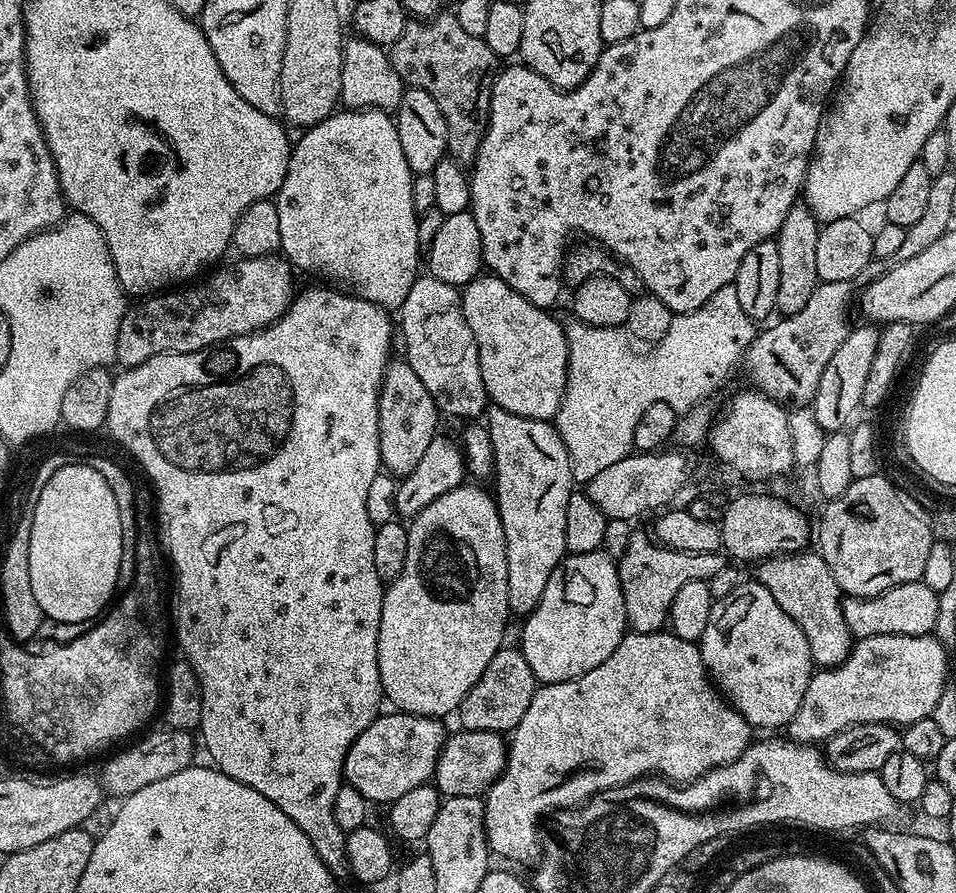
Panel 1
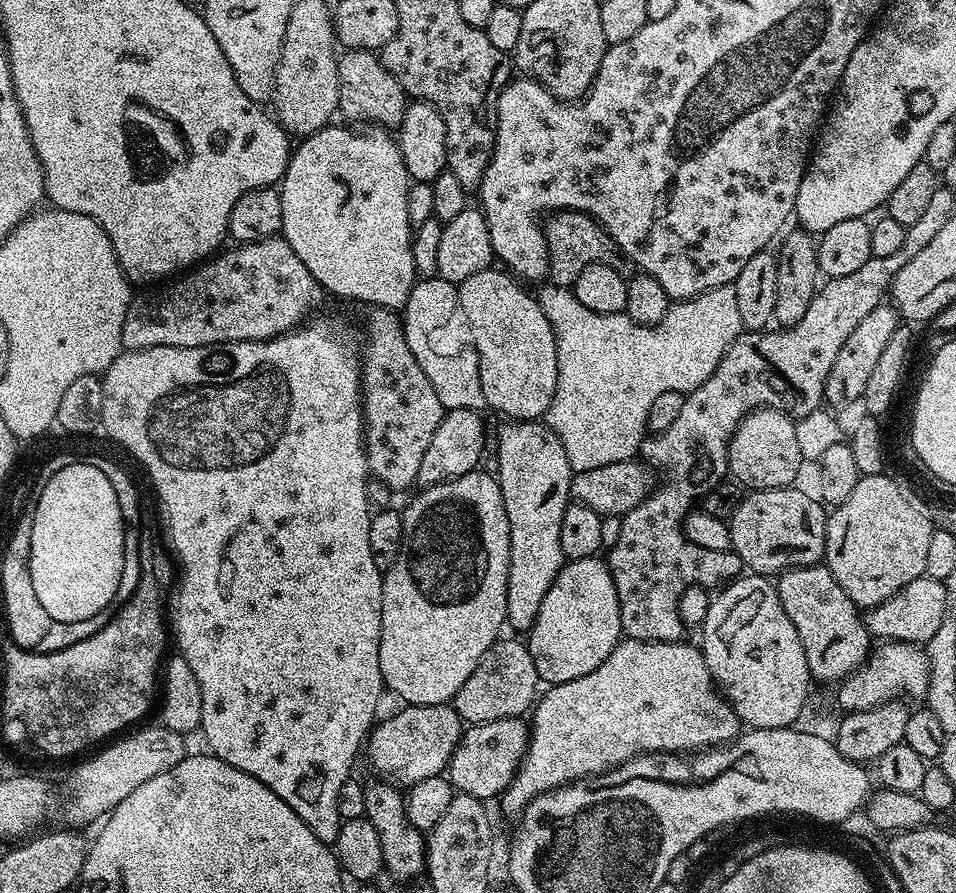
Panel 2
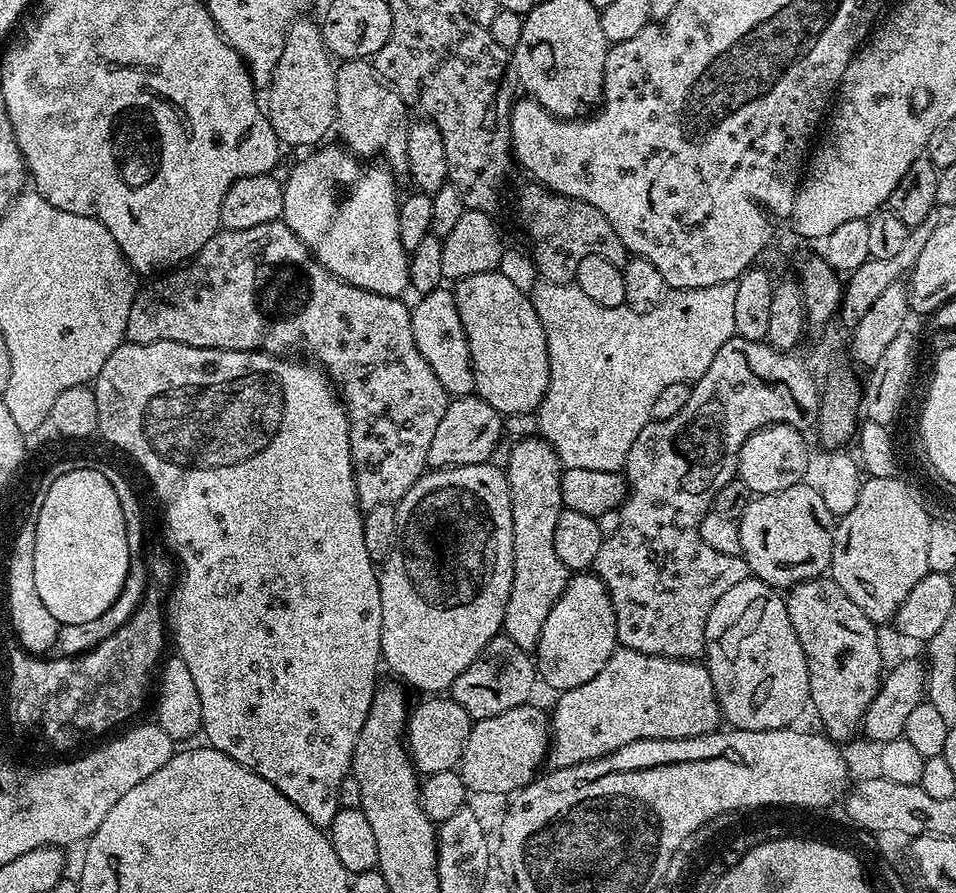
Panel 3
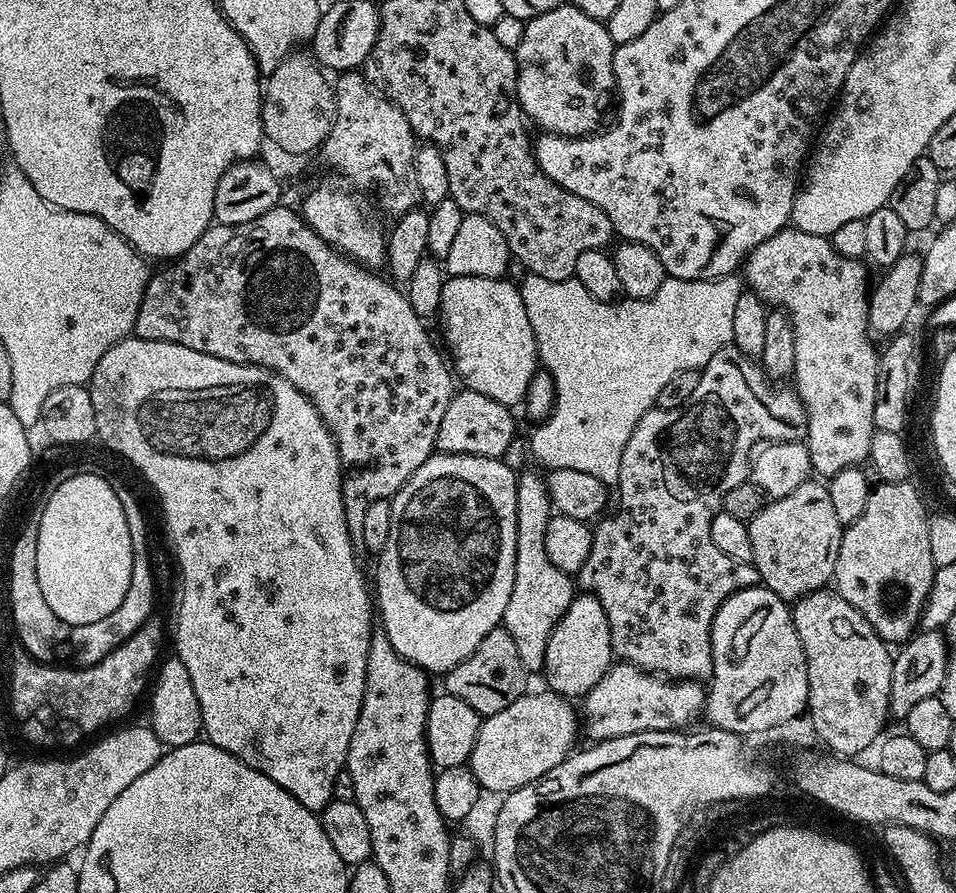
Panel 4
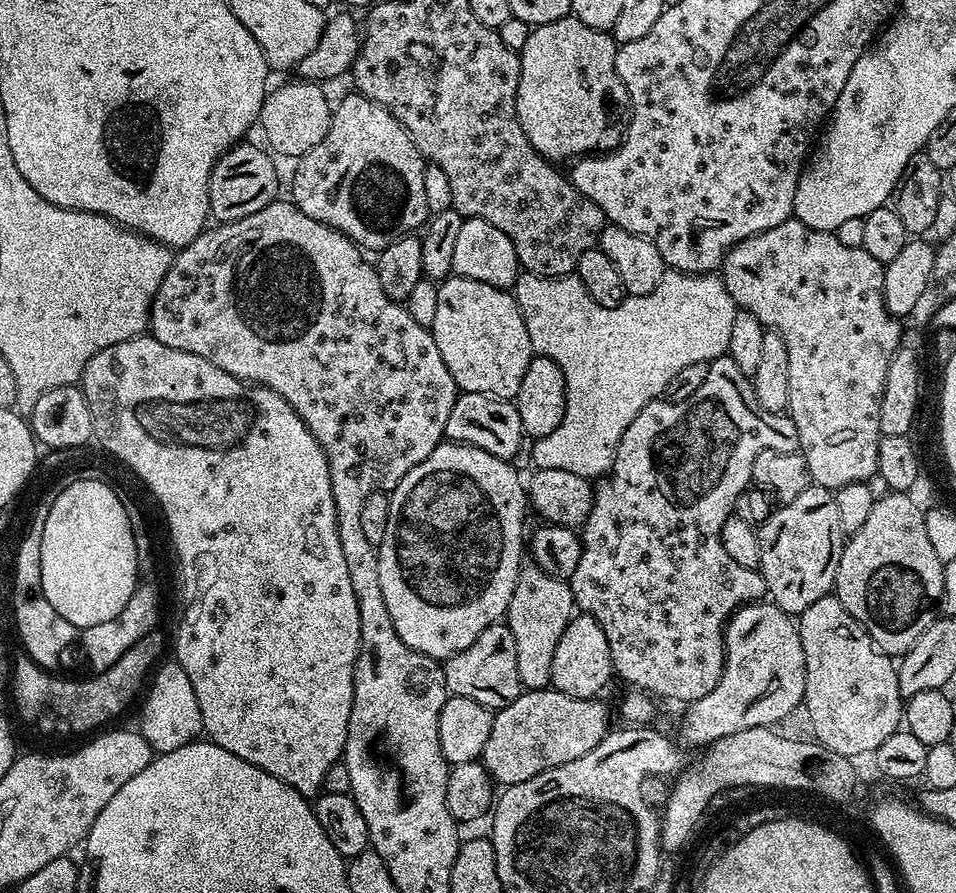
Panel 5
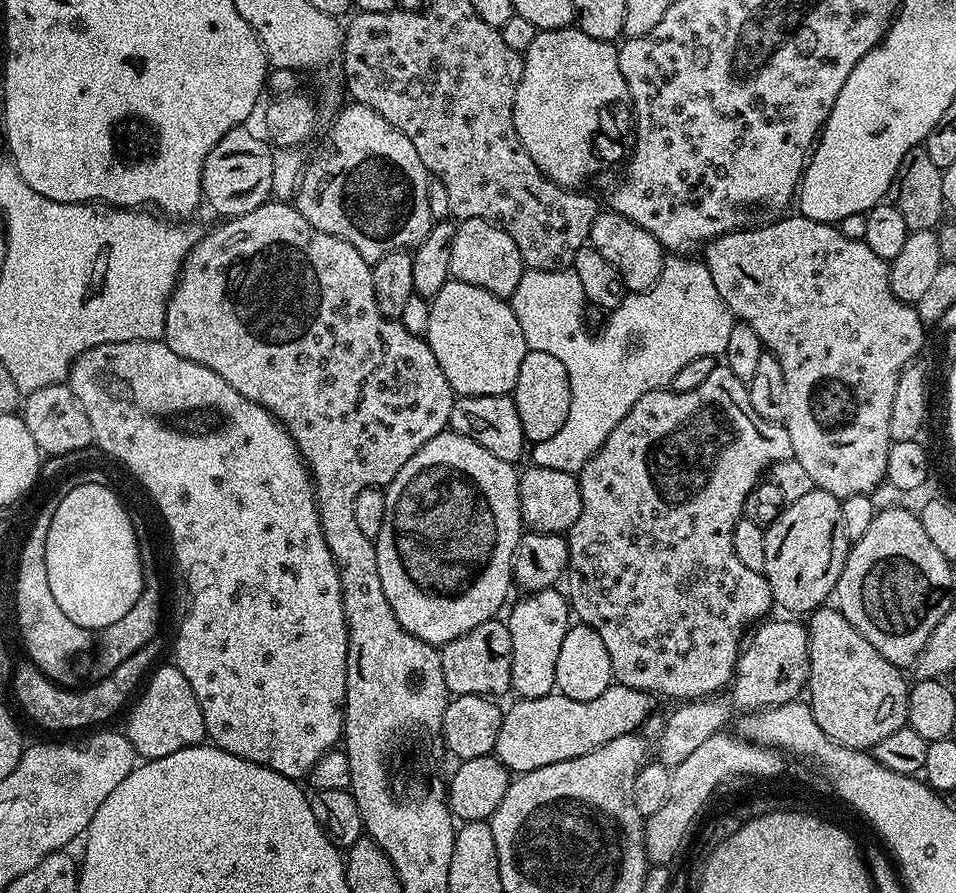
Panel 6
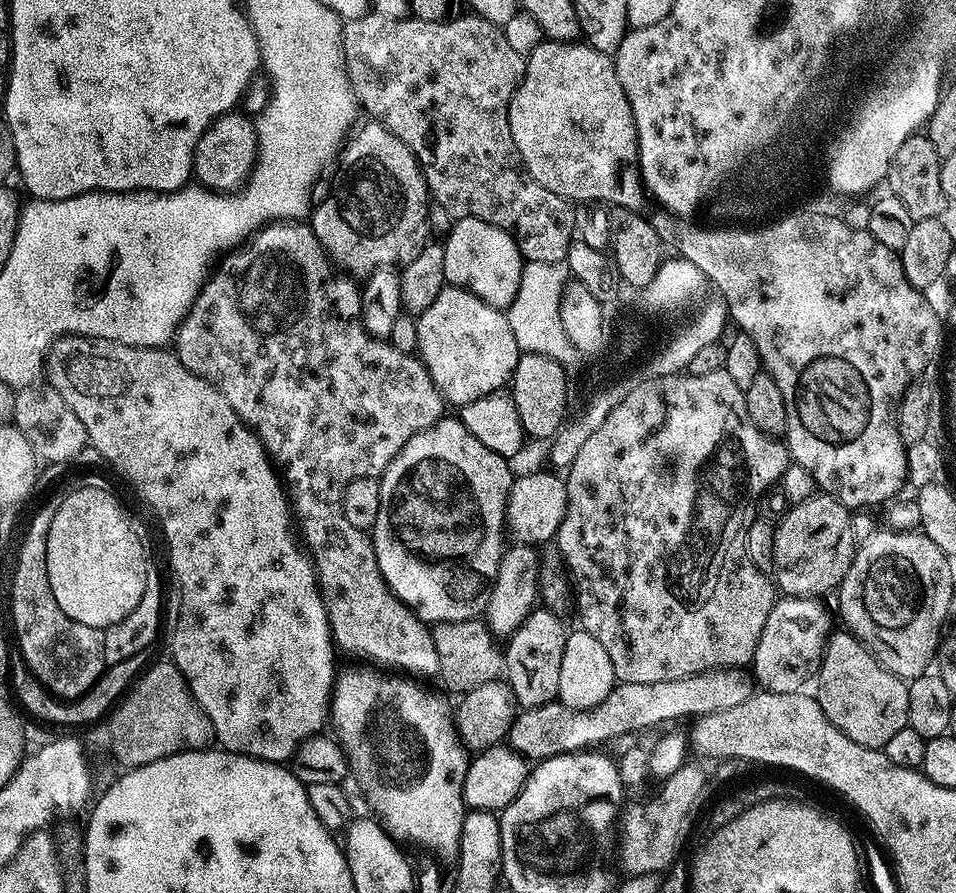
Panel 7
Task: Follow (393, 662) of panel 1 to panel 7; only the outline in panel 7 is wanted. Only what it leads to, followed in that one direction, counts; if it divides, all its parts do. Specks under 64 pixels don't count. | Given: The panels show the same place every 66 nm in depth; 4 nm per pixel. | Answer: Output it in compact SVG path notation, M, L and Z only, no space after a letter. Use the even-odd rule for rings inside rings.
M441 418L440 421L436 424L432 424L426 430L422 430L410 438L410 442L406 442L406 446L403 450L396 455L395 458L390 462L390 466L385 470L383 476L379 477L380 489L382 490L382 510L378 510L378 522L376 523L375 528L372 529L370 535L372 538L372 544L376 547L376 557L378 558L378 570L382 570L382 578L387 582L388 589L392 591L395 596L401 600L409 611L417 618L423 621L429 626L437 626L439 624L450 624L452 622L462 622L463 620L471 620L473 618L479 617L481 613L487 609L488 606L488 596L486 593L489 591L490 585L495 581L496 575L498 574L498 566L502 562L502 554L504 553L506 547L506 541L504 541L504 536L506 537L506 517L508 514L508 495L512 489L513 474L508 468L508 462L505 457L494 454L494 450L490 450L486 446L482 446L482 442L478 442L478 438L474 438L474 434L470 434L470 430L466 430L466 426L463 424L459 418Z

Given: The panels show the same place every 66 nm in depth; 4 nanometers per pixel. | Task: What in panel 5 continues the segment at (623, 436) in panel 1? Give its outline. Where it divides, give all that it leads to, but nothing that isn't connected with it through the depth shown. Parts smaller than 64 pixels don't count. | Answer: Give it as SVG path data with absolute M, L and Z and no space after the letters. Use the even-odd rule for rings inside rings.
M675 270L665 271L664 277L660 279L658 286L654 286L654 290L650 290L650 294L625 295L624 301L613 308L598 306L598 302L594 302L594 298L590 298L586 286L582 286L582 282L575 274L536 276L532 272L521 271L519 278L516 279L514 295L520 307L522 322L526 322L526 334L530 334L533 353L556 362L565 379L565 414L562 415L561 424L552 434L547 434L546 437L537 439L532 444L533 465L536 468L545 468L546 470L566 470L569 474L578 474L589 478L600 478L612 471L612 459L616 456L616 443L626 432L626 426L630 426L630 422L634 422L634 418L638 418L638 410L642 410L642 406L646 406L651 400L663 397L666 382L670 382L670 378L674 378L674 374L678 374L678 370L682 370L686 366L694 366L694 362L717 360L719 356L727 353L730 329L734 327L734 318L738 311L736 303L730 298L724 281L719 275L678 272Z

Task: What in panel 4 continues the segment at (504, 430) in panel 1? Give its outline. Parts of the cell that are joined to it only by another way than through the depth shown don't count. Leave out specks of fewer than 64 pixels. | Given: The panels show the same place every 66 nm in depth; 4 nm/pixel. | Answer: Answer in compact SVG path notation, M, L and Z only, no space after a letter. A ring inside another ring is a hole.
M528 472L525 476L523 473L517 479L516 489L518 510L514 590L510 590L510 602L506 602L502 626L510 634L510 638L514 638L514 646L518 646L518 658L522 658L525 673L532 674L543 669L546 642L550 642L554 626L572 605L574 580L569 573L558 570L558 566L554 566L554 562L550 562L550 556L546 554L546 526L554 514L554 509L545 477L536 472Z

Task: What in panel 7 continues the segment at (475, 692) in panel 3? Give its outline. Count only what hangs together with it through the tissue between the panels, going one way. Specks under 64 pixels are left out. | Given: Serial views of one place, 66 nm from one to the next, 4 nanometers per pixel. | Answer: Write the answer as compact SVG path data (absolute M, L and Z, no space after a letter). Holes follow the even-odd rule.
M473 618L462 622L439 624L431 629L434 646L438 650L439 679L456 694L474 690L492 680L500 680L504 671L504 648L498 643L491 628L483 619Z

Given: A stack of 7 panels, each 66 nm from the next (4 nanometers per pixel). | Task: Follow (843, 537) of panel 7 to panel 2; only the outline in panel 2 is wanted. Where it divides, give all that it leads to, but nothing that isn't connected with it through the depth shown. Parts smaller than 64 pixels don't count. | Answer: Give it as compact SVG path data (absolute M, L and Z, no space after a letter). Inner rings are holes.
M799 487L761 488L745 495L728 521L731 551L737 552L745 569L769 578L792 568L821 563L826 546L826 508L815 495L799 492Z

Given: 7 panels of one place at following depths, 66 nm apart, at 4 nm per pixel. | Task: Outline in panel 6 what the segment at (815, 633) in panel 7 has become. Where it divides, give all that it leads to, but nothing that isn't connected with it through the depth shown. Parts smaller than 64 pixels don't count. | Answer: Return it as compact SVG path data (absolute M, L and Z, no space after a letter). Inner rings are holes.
M796 618L772 619L765 619L755 629L757 632L753 631L747 637L736 658L736 671L730 681L730 689L732 704L736 708L744 708L740 710L759 710L788 704L805 691L808 683L807 627L801 621L799 624Z

